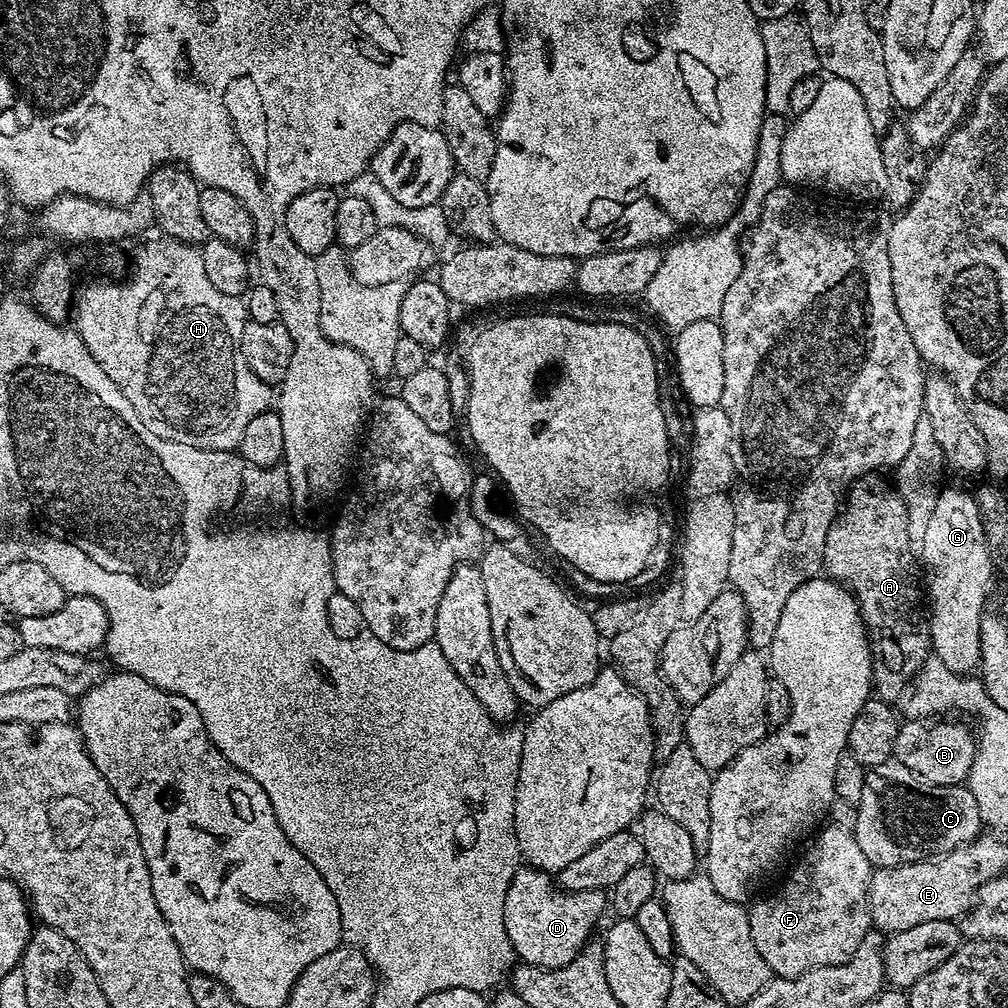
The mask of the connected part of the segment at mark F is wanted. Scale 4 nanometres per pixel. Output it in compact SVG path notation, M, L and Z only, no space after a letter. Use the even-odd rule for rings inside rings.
M835 826L826 828L811 841L813 844L809 846L808 853L797 862L780 893L747 909L750 938L769 973L780 978L799 976L812 968L845 964L865 943L867 936L864 935L870 932L872 915L868 913L868 883L874 866L866 854L862 854L862 846L858 846L853 833Z

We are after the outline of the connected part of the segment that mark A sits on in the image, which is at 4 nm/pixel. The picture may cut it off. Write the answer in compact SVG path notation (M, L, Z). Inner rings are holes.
M869 474L852 481L847 489L852 525L845 530L844 536L837 540L835 537L830 544L831 551L833 548L838 555L844 556L844 564L834 565L830 576L833 581L847 585L860 605L860 617L868 630L868 643L872 650L872 687L875 695L885 702L896 702L903 697L913 676L930 659L930 624L922 607L922 576L908 529L908 507L899 491L889 481L888 484L880 474Z

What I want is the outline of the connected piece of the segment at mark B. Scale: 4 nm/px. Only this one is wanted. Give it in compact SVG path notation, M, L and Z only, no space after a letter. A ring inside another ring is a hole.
M905 719L898 730L898 738L894 738L892 755L898 762L902 762L902 766L906 766L906 770L910 770L918 779L925 780L928 784L964 784L972 765L974 736L960 724L944 723L948 722Z

